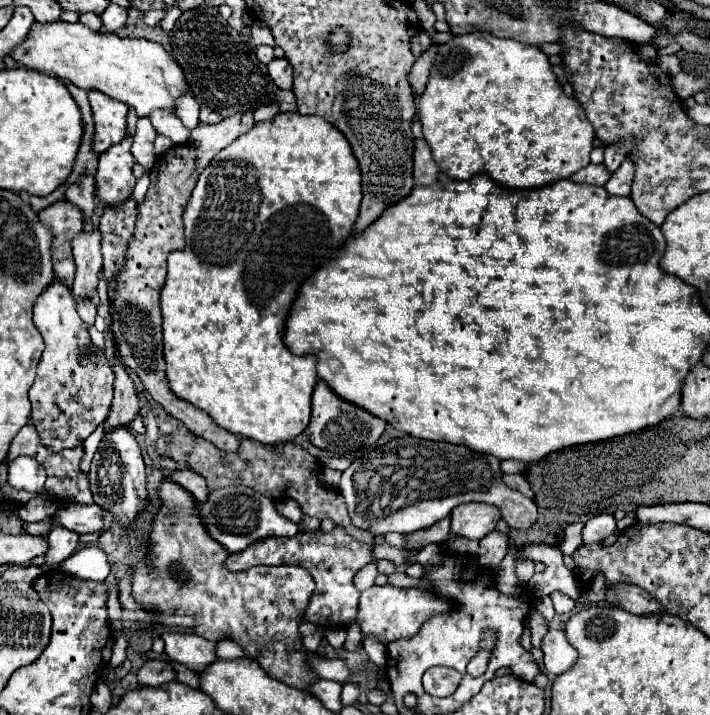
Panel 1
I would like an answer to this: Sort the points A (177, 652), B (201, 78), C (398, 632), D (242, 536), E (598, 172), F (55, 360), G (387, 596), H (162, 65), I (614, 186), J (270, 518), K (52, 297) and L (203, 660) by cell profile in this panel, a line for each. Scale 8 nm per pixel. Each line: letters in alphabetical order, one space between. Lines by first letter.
A L
B
C G
D J
E
F K
H
I

